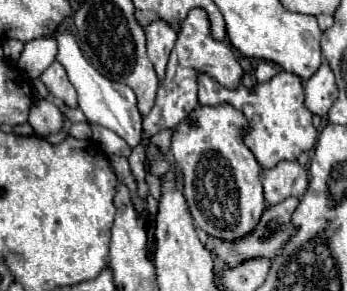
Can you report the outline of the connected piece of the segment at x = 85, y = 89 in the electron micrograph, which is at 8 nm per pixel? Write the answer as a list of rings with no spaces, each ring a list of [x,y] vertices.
[[[55,29],[53,31],[53,39],[57,41],[57,61],[65,67],[67,77],[71,81],[71,85],[77,89],[79,95],[79,109],[85,113],[89,123],[97,123],[101,127],[107,127],[111,131],[115,131],[121,139],[127,141],[127,145],[133,149],[139,143],[143,143],[143,115],[137,109],[137,99],[135,93],[119,83],[119,81],[111,81],[107,77],[103,77],[81,53],[77,39],[71,31],[67,29]]]

